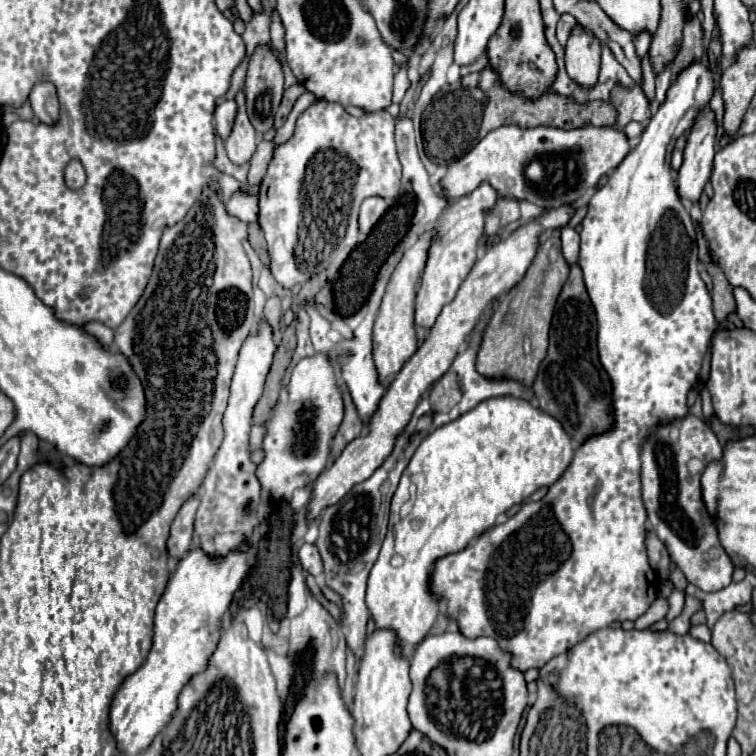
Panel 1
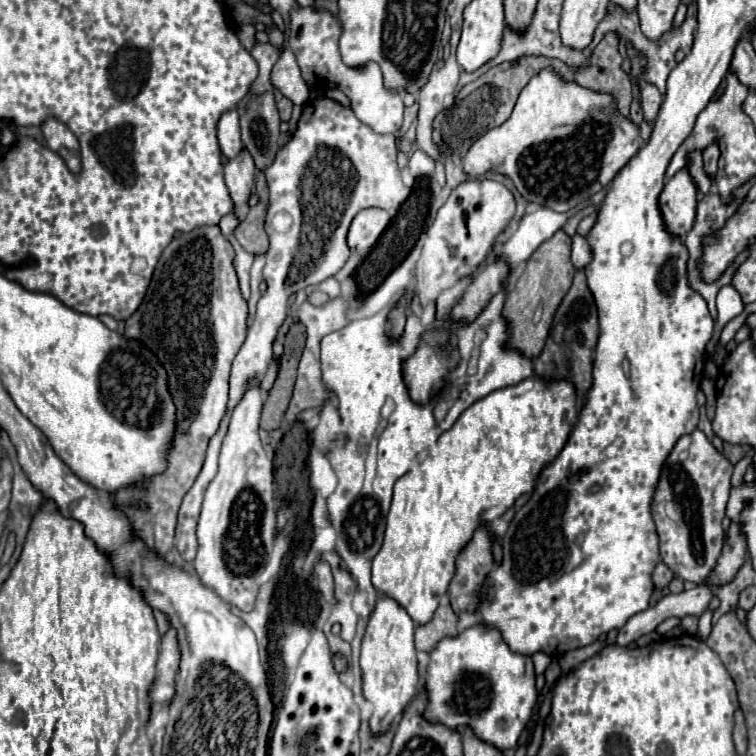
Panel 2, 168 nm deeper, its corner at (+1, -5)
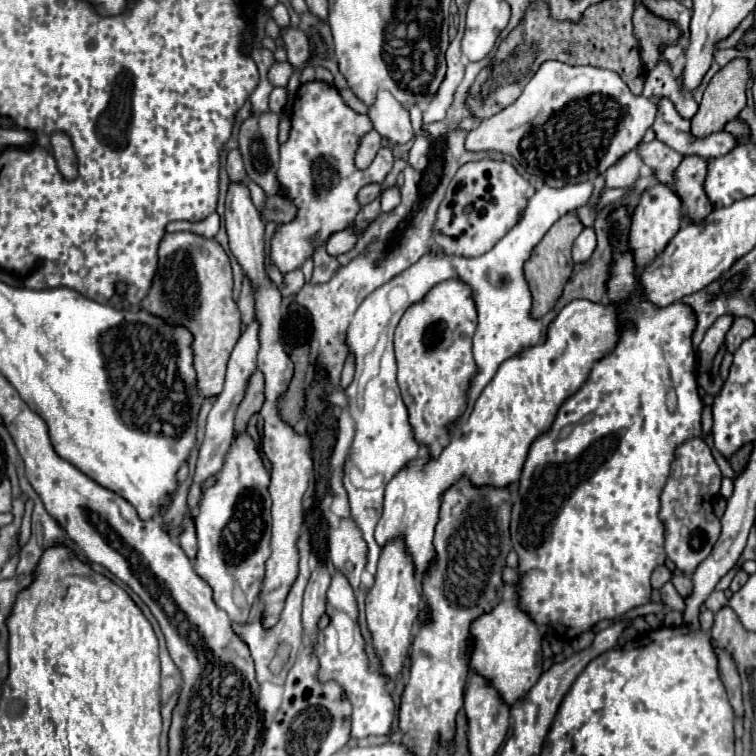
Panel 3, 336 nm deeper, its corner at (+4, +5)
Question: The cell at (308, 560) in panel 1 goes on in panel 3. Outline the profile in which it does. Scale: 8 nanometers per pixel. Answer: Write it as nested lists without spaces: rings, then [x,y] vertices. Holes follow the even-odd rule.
[[[328,566],[328,572],[332,576],[328,594],[326,594],[326,614],[330,616],[328,628],[320,630],[316,654],[320,660],[320,680],[336,680],[344,696],[352,702],[352,738],[364,740],[366,736],[384,736],[390,732],[392,720],[394,720],[394,702],[390,698],[388,678],[380,672],[368,670],[368,658],[364,654],[364,638],[358,628],[358,606],[356,596],[348,580],[340,570],[334,566]]]

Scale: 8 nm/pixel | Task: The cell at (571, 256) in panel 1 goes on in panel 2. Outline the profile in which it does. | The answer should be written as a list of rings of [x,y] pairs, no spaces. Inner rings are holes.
[[[575,234],[575,236],[573,236],[573,252],[571,252],[573,266],[575,266],[577,270],[585,268],[585,266],[591,262],[591,256],[593,256],[593,252],[591,252],[591,246],[587,244],[587,240],[585,240],[583,236]]]

